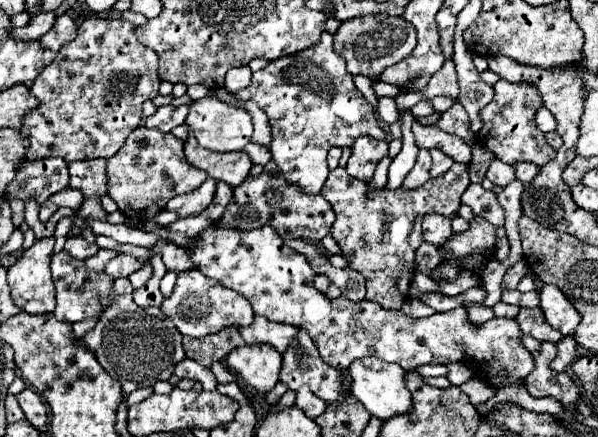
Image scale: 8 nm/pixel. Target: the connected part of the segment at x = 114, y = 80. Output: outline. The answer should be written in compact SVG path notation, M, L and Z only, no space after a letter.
M88 17L78 27L76 39L66 43L56 59L44 67L30 87L30 93L38 99L34 111L26 111L22 119L22 135L28 139L26 161L62 157L66 163L76 159L112 157L128 139L130 131L140 125L142 103L158 95L158 55L150 47L142 47L134 37L134 25L126 19L100 19Z

